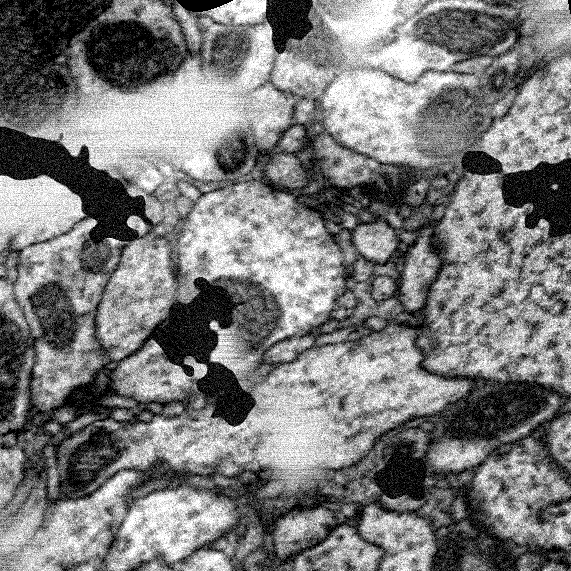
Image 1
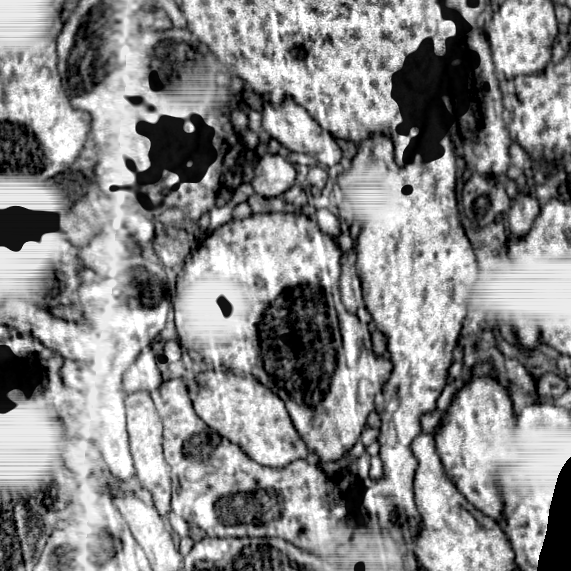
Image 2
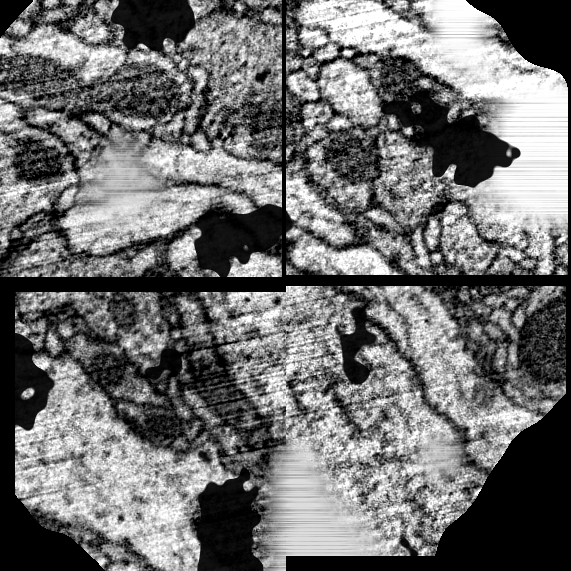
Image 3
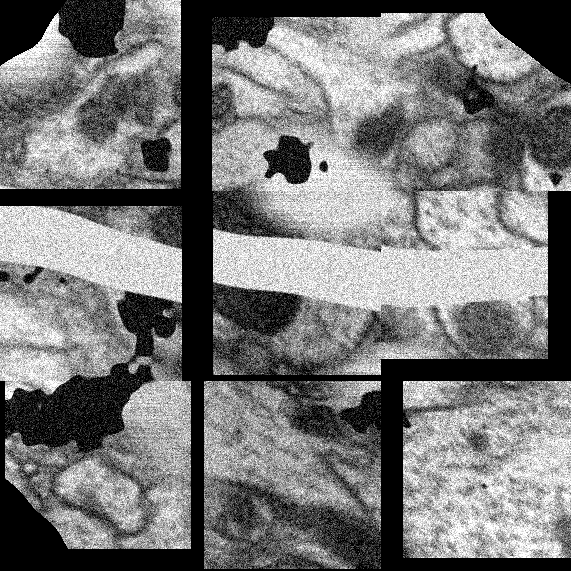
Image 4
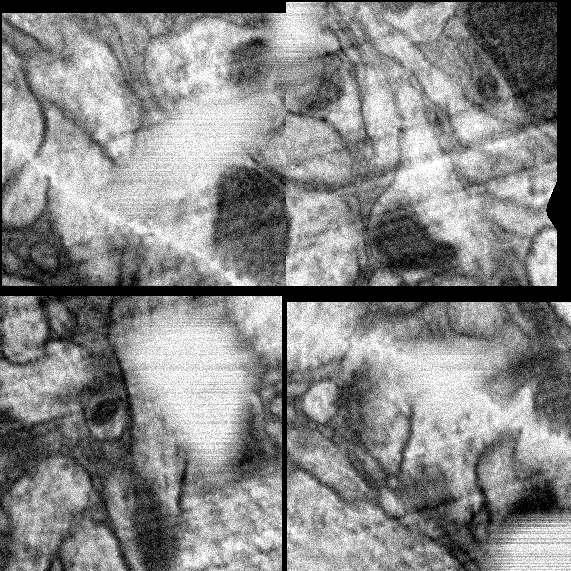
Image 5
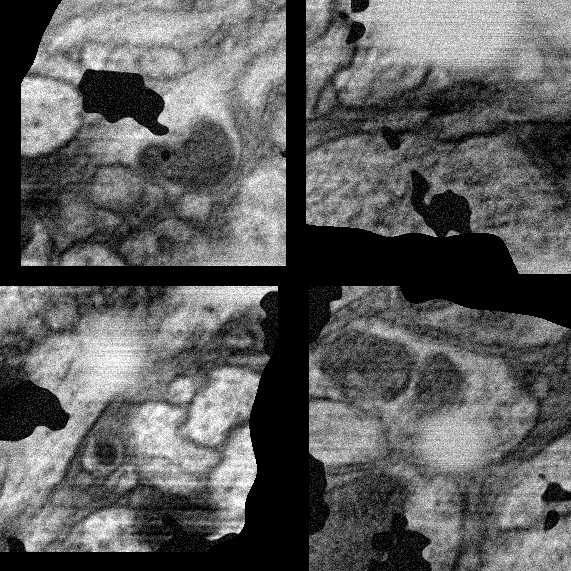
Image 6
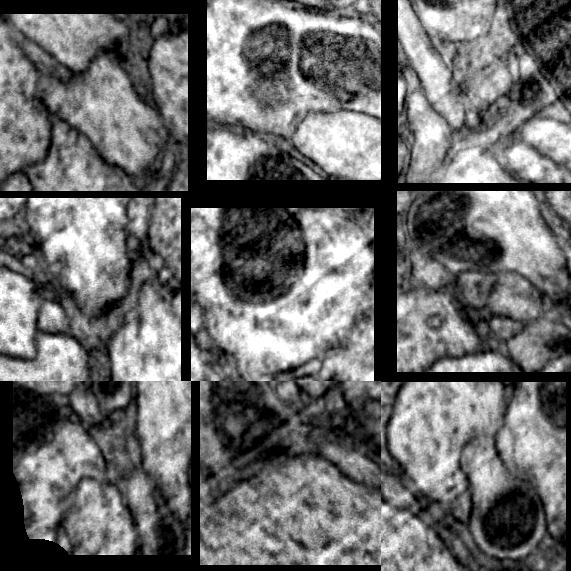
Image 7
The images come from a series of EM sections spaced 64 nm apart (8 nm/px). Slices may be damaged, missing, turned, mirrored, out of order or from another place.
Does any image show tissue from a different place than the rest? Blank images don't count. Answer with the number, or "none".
3

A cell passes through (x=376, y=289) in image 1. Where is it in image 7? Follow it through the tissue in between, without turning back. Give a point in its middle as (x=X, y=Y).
(x=288, y=390)

